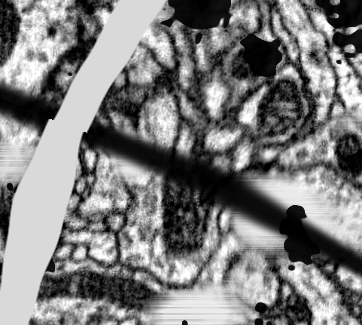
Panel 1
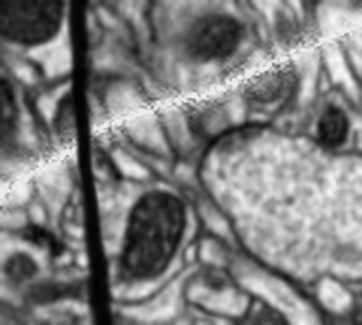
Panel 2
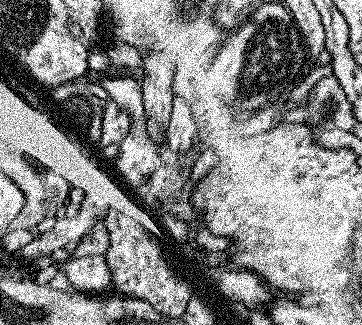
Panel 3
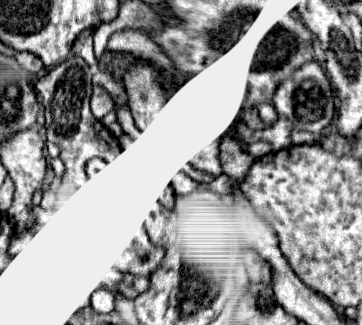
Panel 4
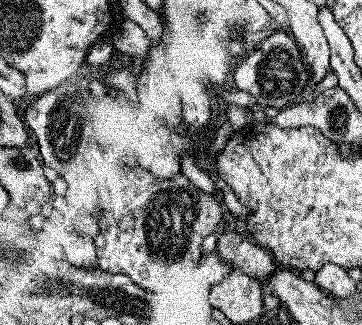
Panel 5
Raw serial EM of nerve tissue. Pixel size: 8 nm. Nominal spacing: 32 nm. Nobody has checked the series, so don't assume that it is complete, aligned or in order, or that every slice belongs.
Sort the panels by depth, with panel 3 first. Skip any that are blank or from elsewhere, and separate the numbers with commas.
3, 5, 1, 2, 4

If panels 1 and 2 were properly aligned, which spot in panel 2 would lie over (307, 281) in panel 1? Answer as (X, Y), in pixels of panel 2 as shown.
(282, 298)

